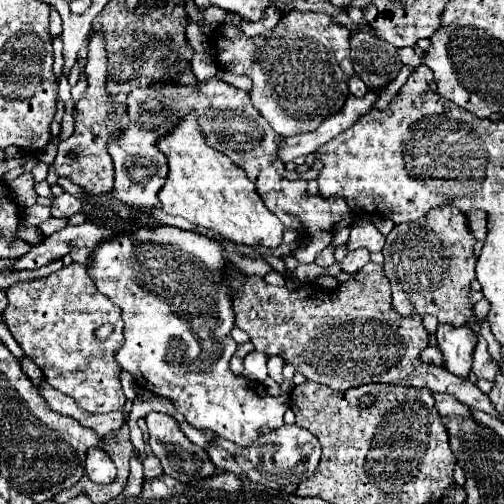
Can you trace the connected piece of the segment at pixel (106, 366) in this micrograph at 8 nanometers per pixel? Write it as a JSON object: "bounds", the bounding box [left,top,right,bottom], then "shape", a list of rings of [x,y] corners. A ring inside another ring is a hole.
{"bounds":[4,264,126,414],"shape":[[[84,264],[64,266],[48,278],[16,282],[6,290],[6,296],[8,306],[4,320],[26,356],[40,366],[50,386],[72,396],[80,408],[92,414],[124,410],[126,396],[120,386],[122,368],[114,360],[114,352],[124,344],[124,322],[120,308],[96,290]],[[104,322],[114,324],[114,332],[106,342],[96,342],[94,330]]]}

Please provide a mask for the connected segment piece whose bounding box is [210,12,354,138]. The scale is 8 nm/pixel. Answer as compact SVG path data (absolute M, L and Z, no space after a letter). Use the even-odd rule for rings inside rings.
M300 12L300 40L264 40L266 46L254 44L254 38L248 38L236 24L222 24L214 32L210 44L216 52L216 62L222 70L232 74L242 74L252 78L250 98L254 108L268 120L280 136L294 136L300 132L316 130L328 114L334 114L344 104L348 96L348 78L352 78L352 58L350 58L350 30L342 24L336 24L328 14Z

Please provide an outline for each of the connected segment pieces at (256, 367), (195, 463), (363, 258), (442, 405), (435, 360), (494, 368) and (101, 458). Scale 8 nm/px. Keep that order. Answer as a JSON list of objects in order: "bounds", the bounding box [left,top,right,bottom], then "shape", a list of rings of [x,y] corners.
[{"bounds":[244,352,268,382],"shape":[[[250,352],[244,358],[244,378],[248,380],[256,380],[256,382],[264,382],[268,378],[268,370],[266,370],[266,360],[268,356],[262,352]]]},{"bounds":[146,412,216,482],"shape":[[[150,412],[146,416],[146,426],[148,426],[148,432],[150,432],[148,444],[154,452],[154,456],[160,460],[164,474],[168,474],[168,476],[172,476],[180,482],[194,482],[194,480],[206,478],[212,472],[216,472],[206,450],[200,450],[194,442],[190,442],[184,436],[184,432],[180,430],[180,424],[172,416],[166,416],[166,414],[160,414],[160,412]]]},{"bounds":[340,248,370,272],"shape":[[[360,248],[360,250],[354,250],[354,252],[348,252],[346,258],[340,262],[342,270],[344,272],[358,272],[366,262],[370,262],[370,250],[368,248]]]},{"bounds":[434,394,472,418],"shape":[[[434,394],[436,398],[436,410],[440,416],[450,418],[450,416],[462,416],[462,418],[472,418],[472,412],[468,406],[452,398],[452,394]]]},{"bounds":[422,346,444,364],"shape":[[[428,346],[422,350],[422,360],[428,362],[428,364],[442,364],[444,358],[442,358],[442,352],[438,350],[438,346]]]},{"bounds":[472,336,498,380],"shape":[[[480,336],[476,350],[474,350],[474,362],[472,362],[472,372],[478,378],[486,378],[486,380],[494,380],[496,372],[498,372],[498,362],[488,354],[486,350],[486,340]]]},{"bounds":[86,448,116,484],"shape":[[[90,448],[86,456],[86,474],[92,482],[110,484],[116,478],[116,466],[104,450]]]}]

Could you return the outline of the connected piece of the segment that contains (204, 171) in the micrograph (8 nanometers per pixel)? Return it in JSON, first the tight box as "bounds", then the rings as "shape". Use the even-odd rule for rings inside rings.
{"bounds":[156,112,282,248],"shape":[[[196,112],[182,116],[178,126],[164,134],[156,146],[168,160],[168,178],[158,194],[166,214],[182,216],[202,228],[212,228],[236,244],[262,244],[276,248],[282,242],[282,222],[264,206],[246,172],[226,154],[220,154],[206,144]]]}

